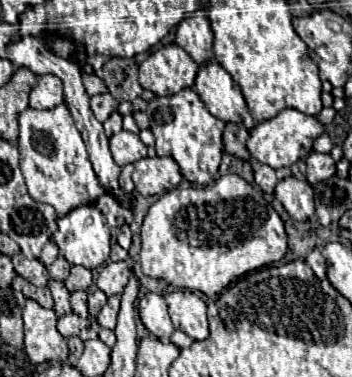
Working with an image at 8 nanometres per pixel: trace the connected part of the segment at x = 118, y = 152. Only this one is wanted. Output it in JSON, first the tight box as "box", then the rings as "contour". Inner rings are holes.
{"box":[110,132,146,168],"contour":[[[118,132],[110,138],[110,152],[114,162],[122,168],[126,164],[134,164],[140,158],[146,158],[146,146],[138,138],[138,134],[132,132]]]}

